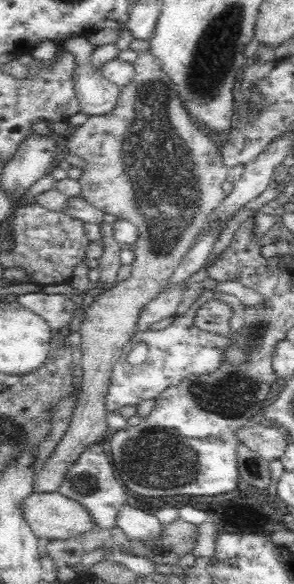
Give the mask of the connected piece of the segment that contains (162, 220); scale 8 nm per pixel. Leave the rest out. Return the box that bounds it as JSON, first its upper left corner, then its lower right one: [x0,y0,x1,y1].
[33,51,228,492]

